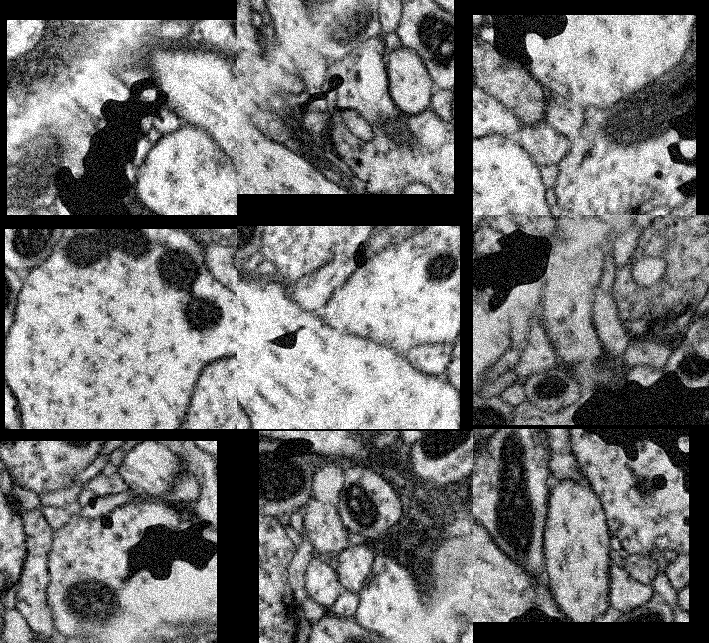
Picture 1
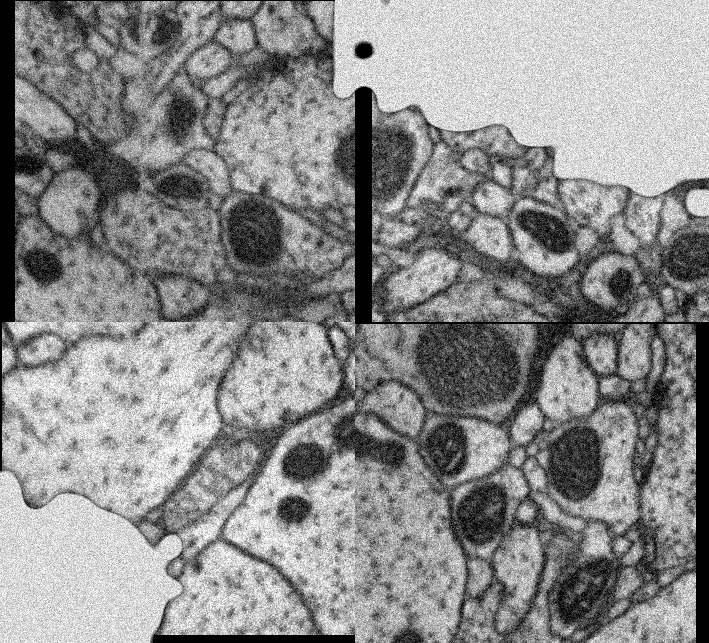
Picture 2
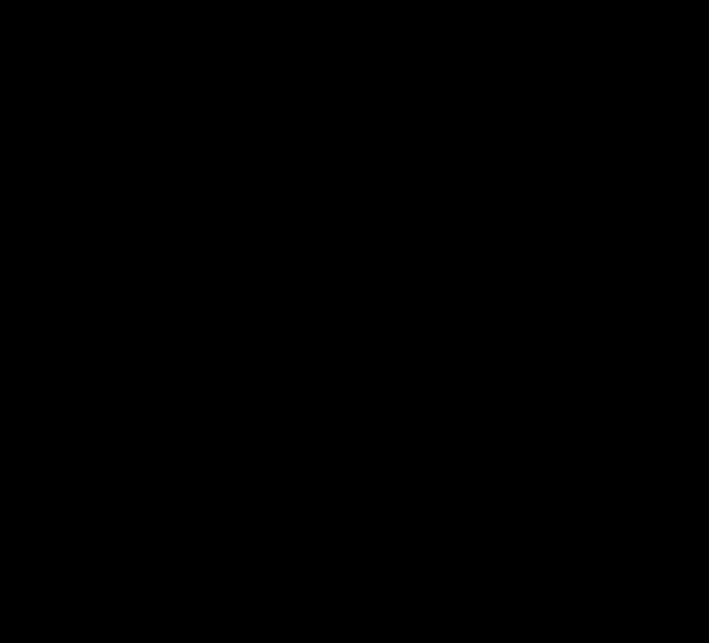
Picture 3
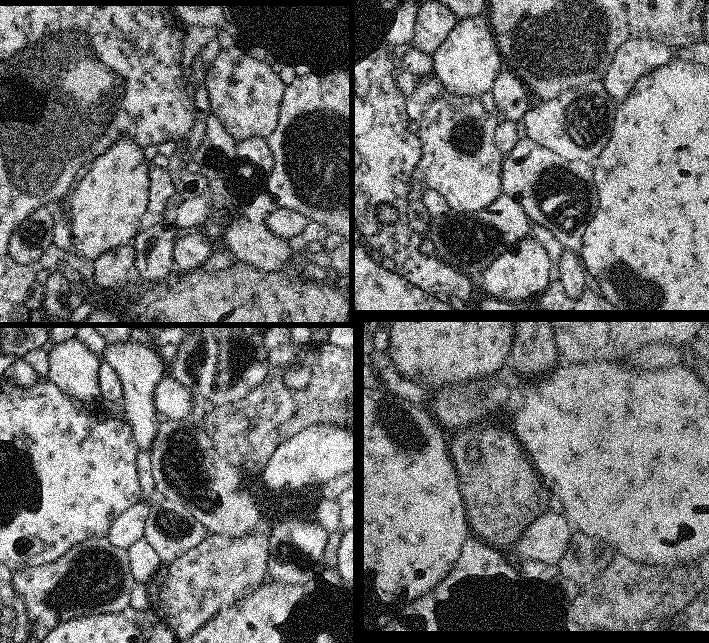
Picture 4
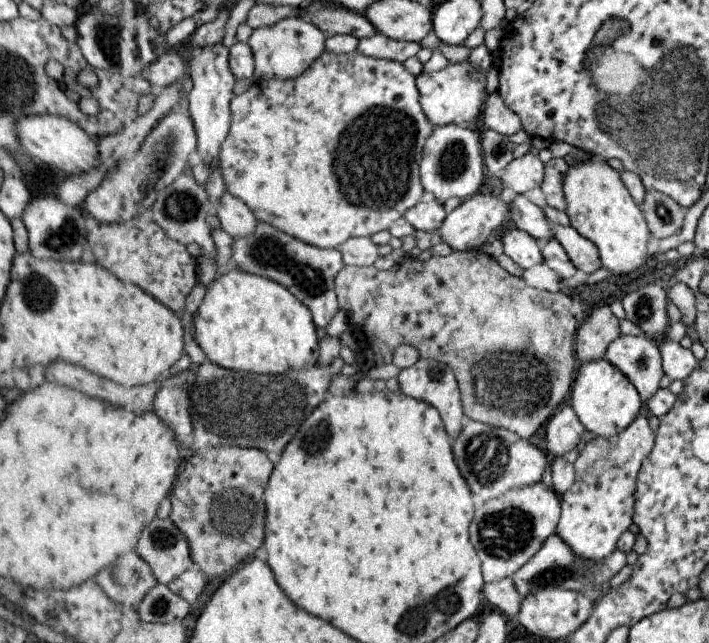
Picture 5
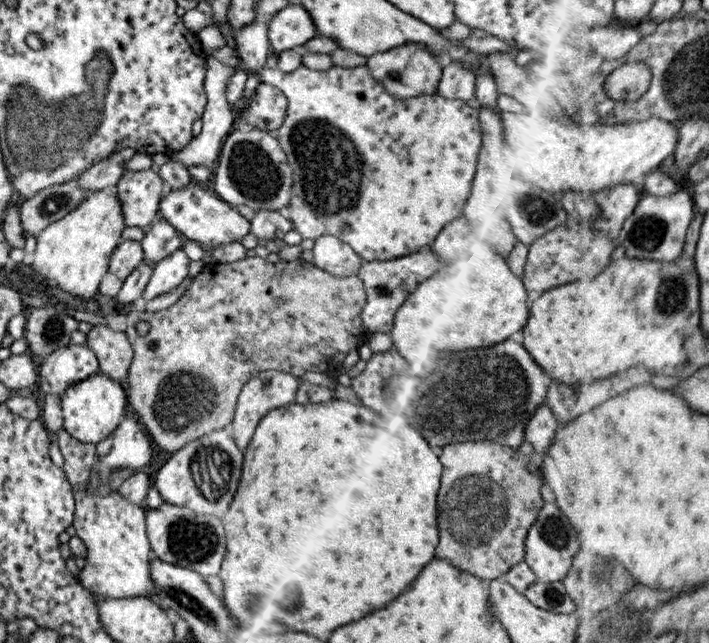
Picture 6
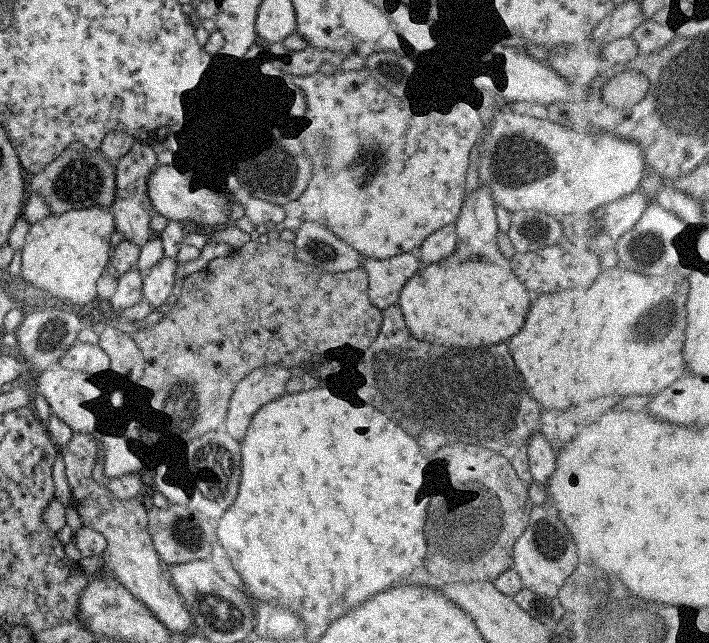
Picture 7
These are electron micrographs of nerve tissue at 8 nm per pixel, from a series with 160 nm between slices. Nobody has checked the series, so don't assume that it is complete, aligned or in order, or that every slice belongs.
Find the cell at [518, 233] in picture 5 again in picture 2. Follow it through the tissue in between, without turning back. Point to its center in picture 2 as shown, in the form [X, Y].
[490, 236]

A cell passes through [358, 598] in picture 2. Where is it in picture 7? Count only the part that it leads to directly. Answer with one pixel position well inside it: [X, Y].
[333, 495]

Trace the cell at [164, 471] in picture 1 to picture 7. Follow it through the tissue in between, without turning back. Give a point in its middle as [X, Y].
[275, 19]

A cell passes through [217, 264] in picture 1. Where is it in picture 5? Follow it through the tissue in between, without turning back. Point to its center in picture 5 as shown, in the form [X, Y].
[162, 545]

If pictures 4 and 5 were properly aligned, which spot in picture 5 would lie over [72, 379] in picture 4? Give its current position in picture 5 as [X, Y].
[279, 51]

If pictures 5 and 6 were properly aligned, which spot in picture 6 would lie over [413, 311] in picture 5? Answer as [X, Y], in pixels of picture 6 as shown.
[291, 320]

